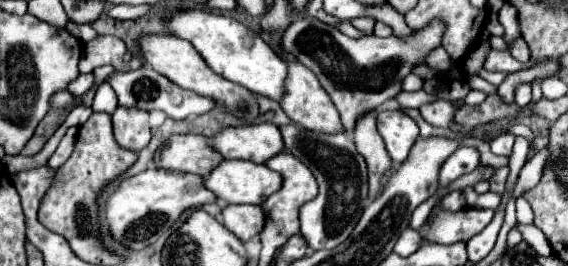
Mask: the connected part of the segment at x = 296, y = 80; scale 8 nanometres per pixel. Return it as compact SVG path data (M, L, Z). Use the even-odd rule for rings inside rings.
M289 62L289 76L285 82L285 96L281 100L281 108L285 110L285 114L299 124L305 130L313 130L317 134L337 134L337 132L345 132L345 128L341 126L337 108L333 106L329 94L323 90L323 86L319 84L319 80L315 78L315 74L311 70L307 70L303 64L299 62Z

